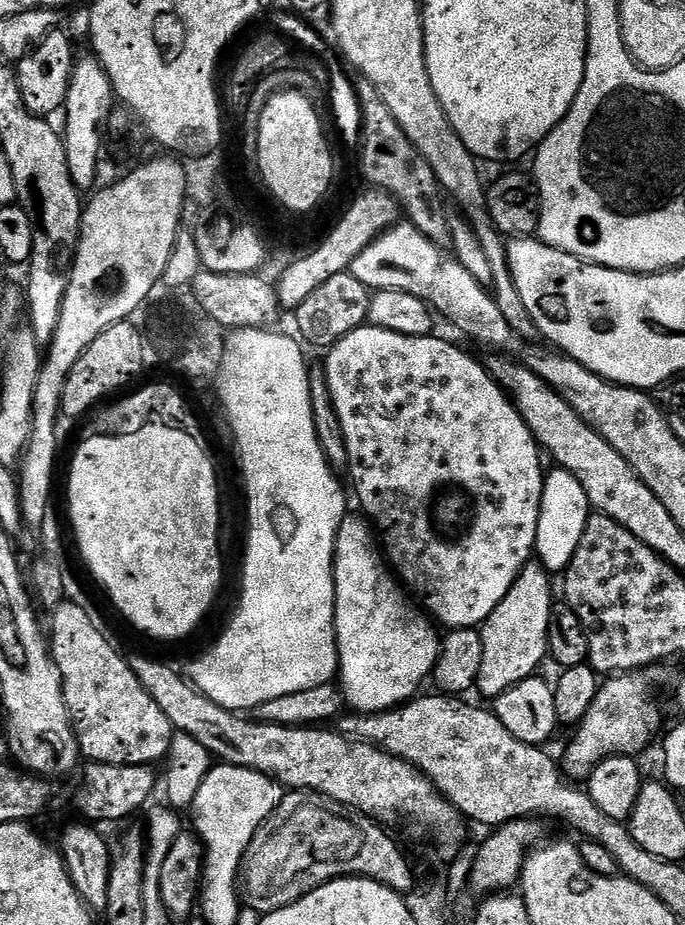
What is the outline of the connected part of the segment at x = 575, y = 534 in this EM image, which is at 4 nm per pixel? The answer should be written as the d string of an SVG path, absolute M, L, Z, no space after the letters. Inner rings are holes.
M554 467L545 475L534 552L539 563L543 564L549 573L563 573L574 558L574 550L578 550L578 542L582 542L582 534L586 530L589 515L590 505L586 498L586 490L582 490L574 474L570 474L564 468Z

